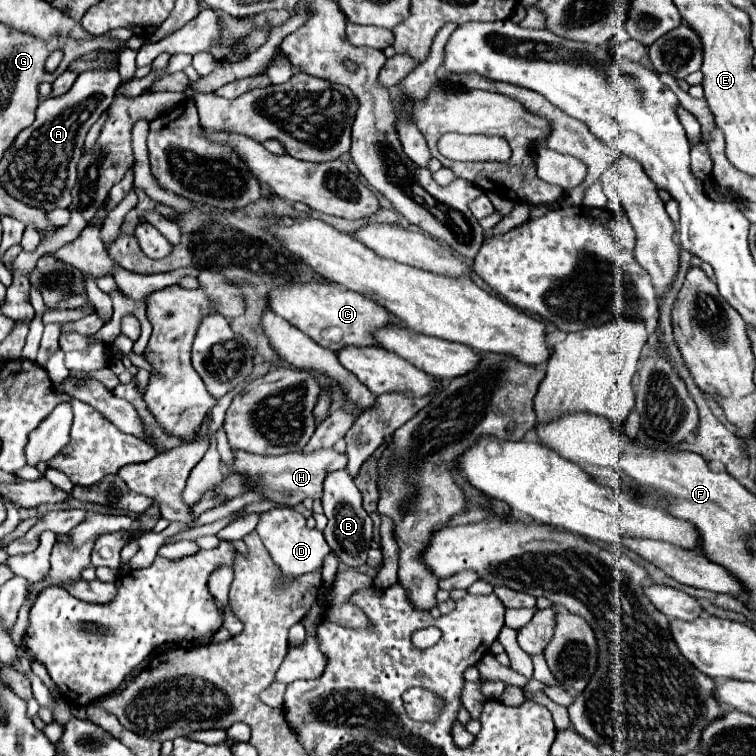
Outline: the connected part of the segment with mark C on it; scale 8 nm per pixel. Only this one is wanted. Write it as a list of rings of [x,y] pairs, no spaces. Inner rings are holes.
[[[336,284],[276,286],[270,294],[270,310],[332,352],[338,352],[344,346],[378,346],[374,332],[394,322],[392,314],[378,302]]]

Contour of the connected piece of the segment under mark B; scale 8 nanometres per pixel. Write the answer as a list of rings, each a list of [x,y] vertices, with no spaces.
[[[346,470],[330,472],[326,476],[322,506],[324,506],[324,514],[328,518],[324,536],[326,536],[332,552],[336,552],[340,562],[344,562],[350,568],[358,568],[358,566],[366,564],[366,554],[368,554],[370,542],[372,542],[372,520],[364,512],[362,494]]]

